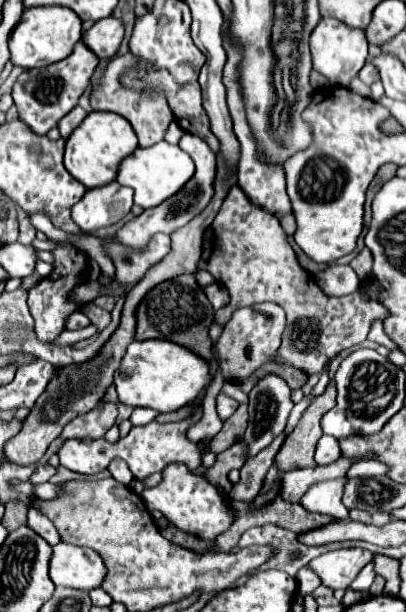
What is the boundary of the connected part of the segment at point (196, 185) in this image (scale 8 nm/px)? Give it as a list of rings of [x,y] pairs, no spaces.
[[[188,132],[182,136],[180,148],[182,148],[184,152],[188,152],[190,158],[194,160],[194,164],[196,164],[194,176],[192,176],[192,178],[188,180],[188,184],[184,184],[184,188],[182,188],[180,192],[176,192],[172,198],[168,198],[168,200],[162,202],[160,206],[154,206],[154,208],[144,210],[140,216],[136,216],[136,218],[132,218],[130,222],[126,222],[126,224],[116,232],[116,236],[118,236],[124,244],[128,244],[128,246],[132,246],[132,248],[144,248],[144,246],[148,244],[150,236],[154,236],[156,232],[168,232],[168,234],[170,234],[170,232],[174,232],[174,230],[186,226],[196,214],[200,214],[200,212],[210,204],[210,200],[212,200],[212,196],[214,196],[216,154],[206,146],[206,142],[204,142],[202,138],[192,136],[192,134],[188,134]]]

